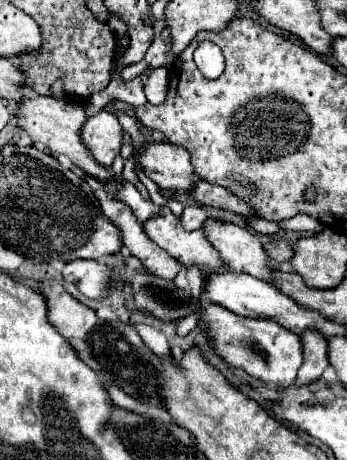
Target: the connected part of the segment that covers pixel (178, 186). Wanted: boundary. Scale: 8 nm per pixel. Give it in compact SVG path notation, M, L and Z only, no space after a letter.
M147 143L139 153L139 163L149 179L175 193L191 193L199 179L187 149L173 143Z

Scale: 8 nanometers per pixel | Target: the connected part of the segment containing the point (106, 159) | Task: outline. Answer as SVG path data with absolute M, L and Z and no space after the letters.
M101 109L83 125L83 141L91 155L105 167L113 163L123 145L123 127L113 111Z

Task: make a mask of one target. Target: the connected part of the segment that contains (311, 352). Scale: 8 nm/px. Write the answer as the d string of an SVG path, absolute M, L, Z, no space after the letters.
M305 333L301 337L303 341L303 365L299 369L295 387L307 387L313 381L319 381L323 371L329 367L329 355L327 355L327 341L317 337L317 333Z

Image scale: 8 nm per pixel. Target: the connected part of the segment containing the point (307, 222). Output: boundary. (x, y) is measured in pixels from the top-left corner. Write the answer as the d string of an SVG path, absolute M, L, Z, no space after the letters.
M297 215L297 217L291 217L287 221L281 221L281 227L283 229L293 229L293 231L309 231L309 233L321 233L323 231L323 223L309 217L309 215Z

